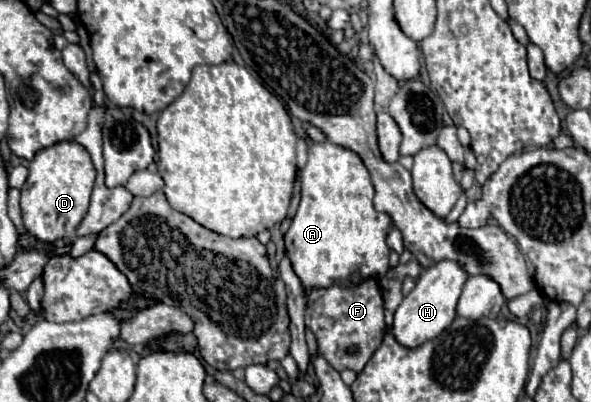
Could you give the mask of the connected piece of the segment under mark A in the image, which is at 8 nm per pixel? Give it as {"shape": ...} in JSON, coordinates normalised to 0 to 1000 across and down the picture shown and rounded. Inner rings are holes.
{"shape":[[[560,351],[526,356],[523,396],[509,430],[509,505],[482,580],[486,639],[516,719],[560,714],[563,699],[611,674],[614,694],[645,694],[658,674],[651,590],[662,545],[631,515],[635,470],[611,391]]]}

